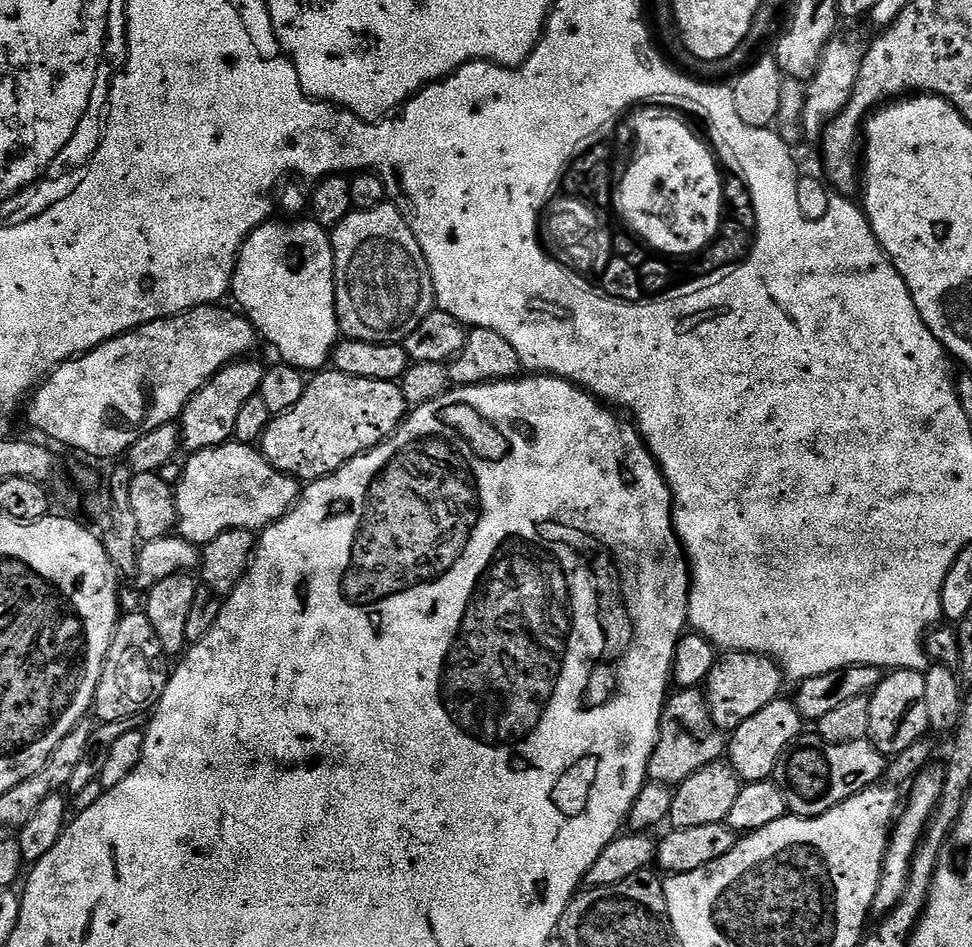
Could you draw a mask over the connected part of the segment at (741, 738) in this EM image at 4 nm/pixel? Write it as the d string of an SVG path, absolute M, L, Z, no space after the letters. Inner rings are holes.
M781 698L770 702L770 706L762 706L762 710L758 710L758 714L754 714L754 718L746 718L746 722L742 722L742 726L731 729L730 739L726 744L727 763L731 764L732 769L740 775L741 781L753 784L759 780L769 779L775 773L786 746L801 735L802 728L800 727L802 727L802 721L796 705L791 699Z

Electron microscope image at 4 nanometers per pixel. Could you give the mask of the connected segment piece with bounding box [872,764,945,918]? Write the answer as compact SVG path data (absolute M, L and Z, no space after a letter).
M941 765L924 769L916 776L909 787L910 794L906 796L903 807L895 817L891 833L888 838L888 849L882 862L882 876L878 878L878 894L874 894L872 903L872 916L879 918L885 916L906 894L906 882L910 878L910 866L914 862L914 854L928 829L928 822L932 819L937 802L941 798L942 786L945 782L944 769Z

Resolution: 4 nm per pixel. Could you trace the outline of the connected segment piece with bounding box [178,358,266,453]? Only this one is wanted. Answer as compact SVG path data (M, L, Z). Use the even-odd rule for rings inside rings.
M252 359L233 360L189 398L188 405L178 417L180 439L189 453L216 448L233 439L232 431L234 422L238 422L238 410L242 410L242 406L246 406L246 402L250 402L250 398L259 393L266 371L265 365Z

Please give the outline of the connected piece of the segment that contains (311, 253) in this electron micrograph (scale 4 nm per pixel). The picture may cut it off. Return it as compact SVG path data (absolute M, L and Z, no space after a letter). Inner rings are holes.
M305 219L305 224L272 224L265 222L260 227L255 228L248 237L245 238L244 244L240 248L240 257L236 260L236 273L232 276L231 295L236 295L239 311L247 316L261 337L264 336L270 343L276 347L276 352L281 361L289 364L291 367L299 368L305 373L312 374L317 370L323 369L331 361L332 350L338 343L338 337L341 335L340 324L336 321L336 271L334 270L334 254L332 253L332 237L329 229L317 224L315 220Z

